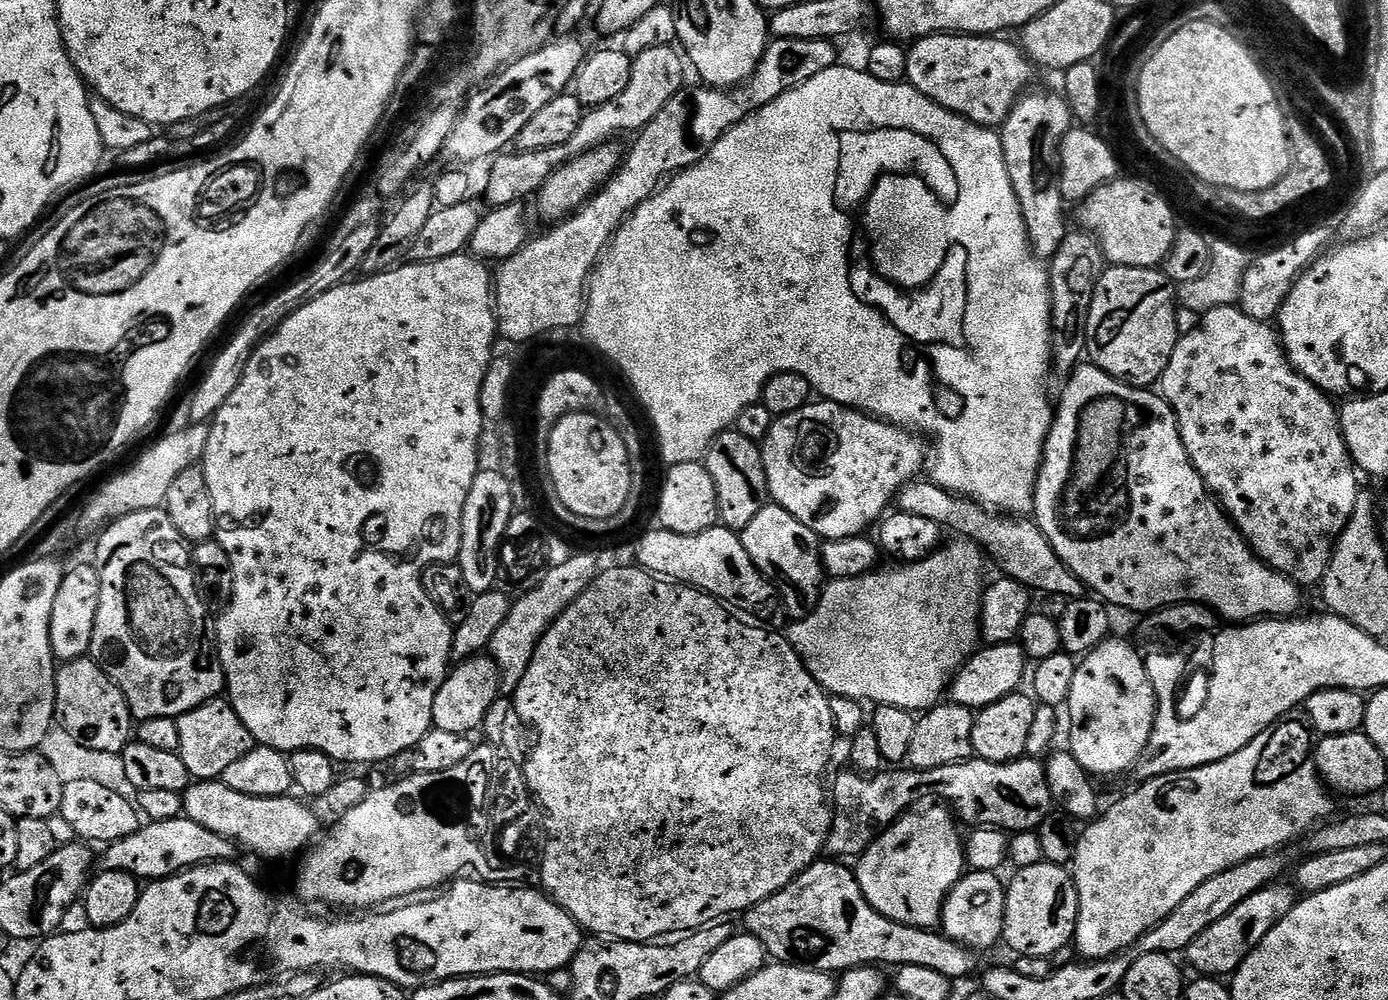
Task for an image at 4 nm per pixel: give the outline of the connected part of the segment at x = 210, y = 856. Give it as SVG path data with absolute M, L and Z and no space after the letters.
M181 818L145 823L137 832L130 834L130 838L122 838L118 842L109 844L101 852L104 853L101 856L99 853L98 864L103 871L131 872L137 881L151 882L177 876L179 872L187 872L189 868L199 868L202 864L235 861L238 848L231 840L222 838L222 834L214 834L214 830L198 826L198 822Z

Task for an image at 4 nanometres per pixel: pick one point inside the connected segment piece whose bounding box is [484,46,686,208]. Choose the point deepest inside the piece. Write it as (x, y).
(657, 77)

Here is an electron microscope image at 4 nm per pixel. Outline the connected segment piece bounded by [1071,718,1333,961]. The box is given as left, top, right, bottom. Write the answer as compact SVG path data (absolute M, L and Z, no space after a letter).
M1285 718L1270 725L1266 730L1262 730L1262 734L1258 734L1258 738L1254 738L1254 742L1250 742L1242 750L1238 750L1238 754L1234 754L1230 758L1222 758L1222 762L1214 762L1201 768L1191 768L1185 772L1171 772L1153 780L1143 781L1137 792L1132 792L1129 796L1122 797L1117 804L1110 805L1108 813L1106 813L1106 808L1103 814L1097 815L1096 819L1081 831L1071 874L1072 881L1076 883L1078 890L1078 910L1080 911L1076 923L1074 945L1077 953L1085 961L1109 960L1112 956L1131 948L1138 942L1138 938L1142 934L1146 934L1151 928L1158 926L1158 922L1165 920L1171 912L1178 910L1178 906L1182 906L1182 902L1186 898L1190 898L1190 894L1194 894L1194 890L1198 890L1198 886L1202 886L1202 882L1214 878L1214 874L1222 874L1255 856L1283 849L1285 847L1283 844L1292 844L1296 839L1297 843L1301 837L1325 823L1333 815L1333 793L1320 779L1320 774L1316 770L1313 733L1303 719L1300 719L1301 721L1292 719L1296 718Z

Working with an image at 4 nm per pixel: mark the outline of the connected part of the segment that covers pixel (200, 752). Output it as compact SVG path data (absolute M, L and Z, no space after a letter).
M217 698L190 710L186 714L175 717L178 726L178 746L182 762L186 762L186 770L193 781L218 780L226 774L226 769L241 758L246 758L254 747L250 730L238 718L227 699Z

